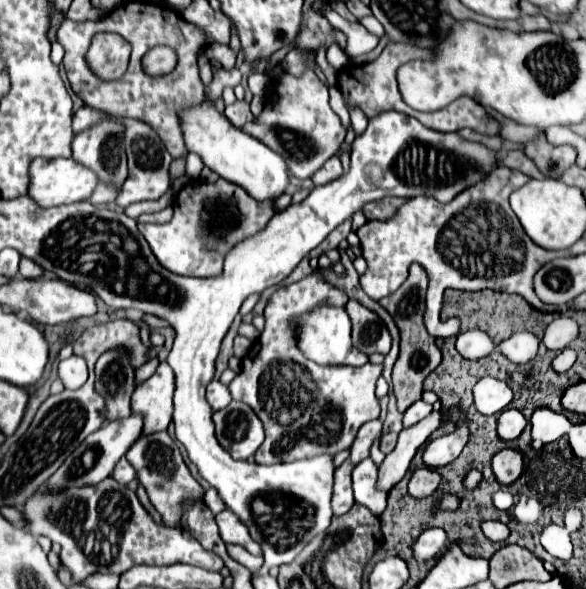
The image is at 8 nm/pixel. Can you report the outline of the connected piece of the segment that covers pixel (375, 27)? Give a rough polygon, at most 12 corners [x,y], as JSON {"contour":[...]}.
{"contour":[[364,17],[360,23],[376,37],[384,35],[384,27],[376,17]]}

